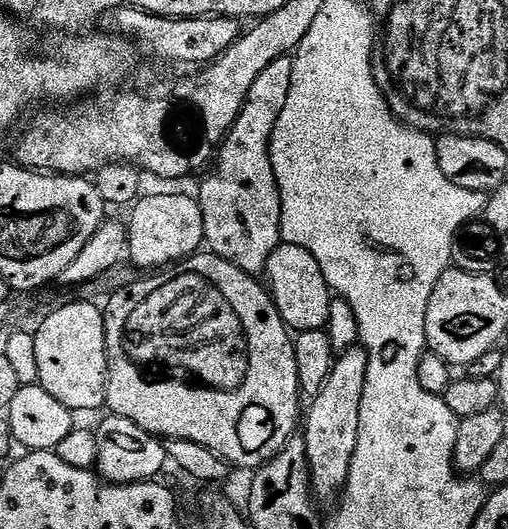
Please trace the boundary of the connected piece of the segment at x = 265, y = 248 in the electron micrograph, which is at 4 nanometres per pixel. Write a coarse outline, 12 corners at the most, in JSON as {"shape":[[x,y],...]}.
{"shape":[[290,56],[257,75],[198,186],[210,252],[252,275],[282,242],[271,141]]}

